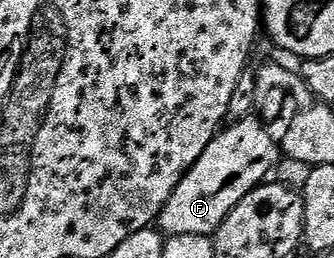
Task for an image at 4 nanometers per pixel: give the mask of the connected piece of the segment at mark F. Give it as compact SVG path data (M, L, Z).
M243 118L223 127L204 154L200 154L198 161L184 174L172 198L168 198L156 221L157 227L167 237L213 237L230 211L269 177L266 175L277 166L278 156L279 141L261 119Z

